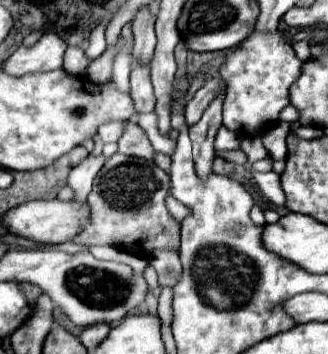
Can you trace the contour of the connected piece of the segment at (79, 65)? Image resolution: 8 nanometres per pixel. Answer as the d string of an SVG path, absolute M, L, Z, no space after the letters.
M68 48L66 54L64 54L64 66L62 70L70 76L84 76L86 74L86 68L90 66L90 58L84 54L82 48Z

